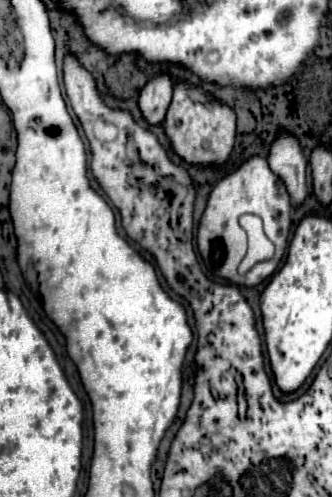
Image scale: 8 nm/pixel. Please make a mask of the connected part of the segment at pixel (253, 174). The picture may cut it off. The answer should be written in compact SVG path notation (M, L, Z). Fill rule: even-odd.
M252 156L246 162L242 162L234 172L230 172L228 176L224 176L214 190L210 192L208 198L208 206L202 214L200 226L198 226L198 252L206 264L206 268L218 276L224 278L228 282L234 282L238 286L256 286L262 280L266 280L268 276L274 274L274 270L278 268L286 246L288 246L288 232L290 232L290 212L292 212L292 204L290 204L290 196L286 186L282 184L282 180L278 176L274 176L274 172L268 168L266 158L262 156ZM242 214L256 214L264 220L264 230L268 232L268 238L274 242L276 246L276 254L270 260L258 262L252 270L248 270L248 274L238 274L238 264L240 264L240 252L238 252L238 218Z

